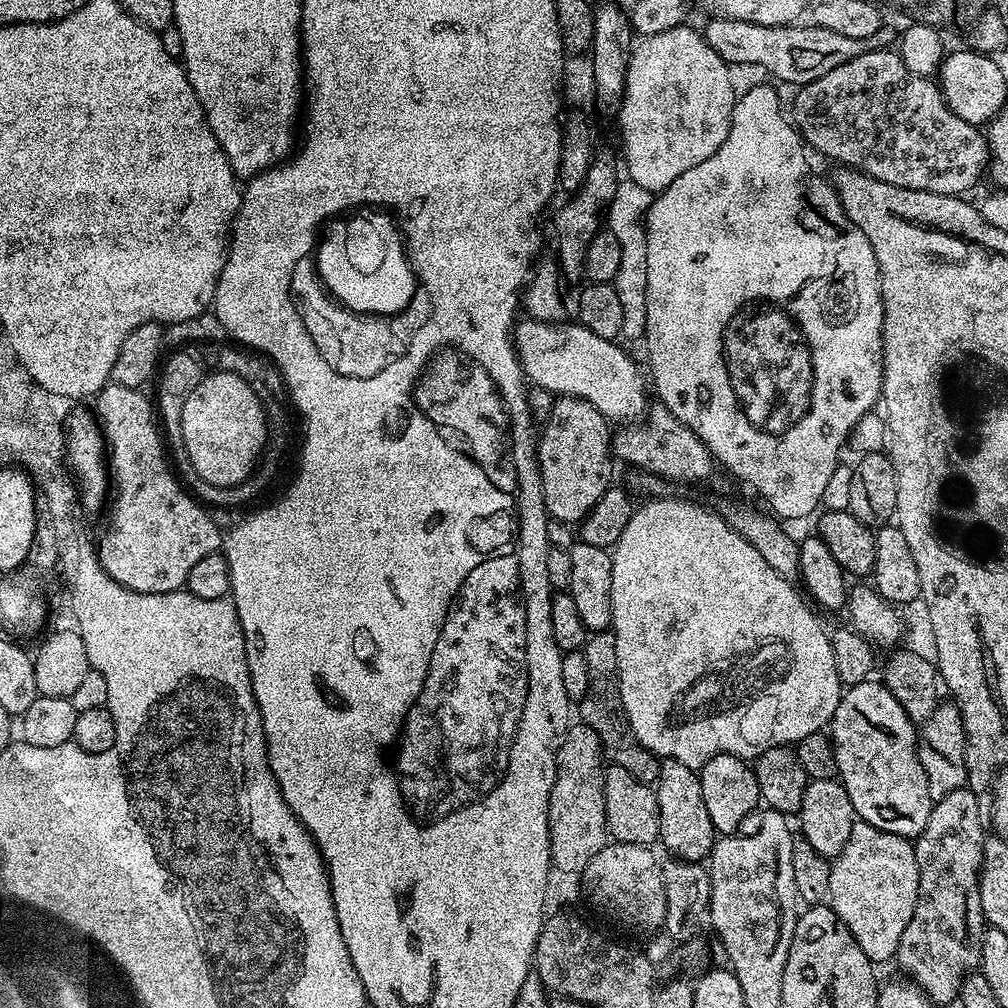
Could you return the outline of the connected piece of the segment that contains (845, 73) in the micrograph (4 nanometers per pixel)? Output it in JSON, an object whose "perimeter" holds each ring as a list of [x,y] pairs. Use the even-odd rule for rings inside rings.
{"perimeter":[[[879,50],[868,54],[861,54],[858,58],[853,58],[845,65],[837,66],[828,74],[822,75],[816,81],[801,87],[796,93],[796,101],[792,104],[791,115],[794,117],[795,127],[798,129],[805,145],[809,149],[817,148],[824,156],[829,156],[832,160],[841,160],[839,163],[846,168],[855,168],[857,172],[864,172],[870,178],[878,178],[878,182],[890,182],[890,186],[898,186],[906,190],[922,190],[923,192],[933,192],[943,196],[963,197],[964,192],[968,192],[980,179],[985,179],[990,168],[990,153],[988,151],[987,135],[977,125],[970,122],[962,122],[954,110],[944,101],[944,96],[940,92],[939,83],[935,79],[918,74],[910,74],[902,62],[899,51]]]}

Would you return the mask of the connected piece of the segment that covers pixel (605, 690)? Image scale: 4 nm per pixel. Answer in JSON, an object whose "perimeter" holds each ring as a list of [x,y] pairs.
{"perimeter":[[[611,630],[589,635],[582,651],[586,658],[586,670],[590,670],[590,686],[586,686],[586,694],[578,702],[579,719],[586,726],[590,726],[594,734],[598,734],[601,749],[611,763],[622,766],[622,770],[630,770],[630,774],[634,774],[638,782],[655,785],[656,779],[660,777],[662,760],[638,742],[638,738],[628,724],[620,693],[616,635]]]}

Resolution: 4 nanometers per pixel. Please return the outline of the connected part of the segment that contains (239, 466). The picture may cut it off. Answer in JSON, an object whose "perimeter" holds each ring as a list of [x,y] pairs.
{"perimeter":[[[209,371],[182,406],[182,442],[194,470],[214,487],[234,487],[253,475],[268,441],[259,395],[236,372]]]}

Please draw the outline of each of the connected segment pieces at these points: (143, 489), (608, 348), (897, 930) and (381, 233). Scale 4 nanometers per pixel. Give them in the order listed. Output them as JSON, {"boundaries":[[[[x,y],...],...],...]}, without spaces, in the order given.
{"boundaries":[[[[109,382],[94,397],[94,412],[98,417],[100,431],[104,434],[106,463],[110,469],[111,483],[114,485],[114,495],[110,500],[112,521],[109,522],[104,537],[100,542],[98,540],[98,563],[107,576],[114,578],[114,582],[135,592],[178,592],[187,585],[191,568],[201,558],[206,558],[206,554],[221,551],[222,532],[220,536],[219,526],[212,521],[212,516],[208,513],[211,511],[195,495],[186,491],[185,485],[170,467],[153,401],[149,397],[147,400],[144,394],[139,388]]],[[[524,318],[515,325],[516,354],[525,377],[548,392],[557,392],[557,397],[590,402],[609,422],[639,421],[650,407],[650,384],[645,369],[640,369],[635,358],[619,348],[616,340],[600,338],[579,322],[568,323]]],[[[857,819],[850,842],[831,861],[830,890],[827,903],[846,922],[850,934],[862,946],[862,954],[873,962],[891,961],[898,950],[902,930],[914,914],[918,898],[918,862],[913,841],[907,836],[890,834]]],[[[366,210],[363,212],[355,213],[349,221],[344,220],[348,218],[336,218],[333,219],[325,229],[325,232],[323,233],[323,236],[321,237],[321,240],[319,241],[319,244],[316,248],[316,257],[319,262],[319,272],[322,274],[323,282],[329,290],[338,295],[340,298],[340,302],[344,304],[347,308],[354,309],[354,310],[366,310],[370,311],[370,313],[382,313],[385,314],[386,312],[389,312],[395,308],[400,307],[401,304],[405,304],[406,302],[415,299],[417,288],[418,288],[418,282],[415,278],[415,273],[410,265],[410,261],[408,257],[405,254],[405,245],[400,242],[398,239],[396,239],[395,232],[392,231],[391,225],[388,224],[387,221],[387,213],[378,211],[378,210]]]]}

